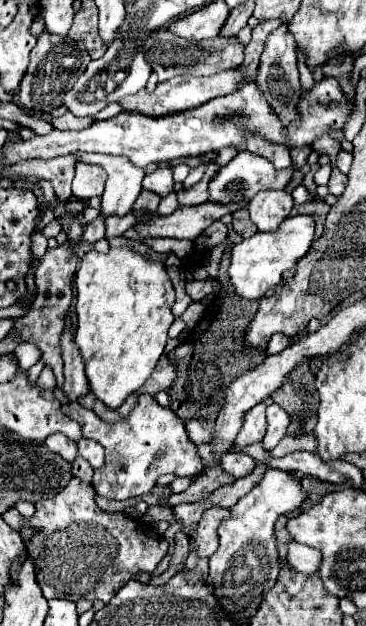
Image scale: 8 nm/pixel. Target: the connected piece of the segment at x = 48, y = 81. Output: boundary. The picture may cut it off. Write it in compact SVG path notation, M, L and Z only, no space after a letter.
M44 30L38 36L38 42L30 54L30 66L18 90L20 106L24 106L28 112L34 112L34 114L48 114L52 108L62 104L64 92L72 88L72 82L76 82L76 76L84 72L88 62L90 62L90 54L86 52L84 44Z

